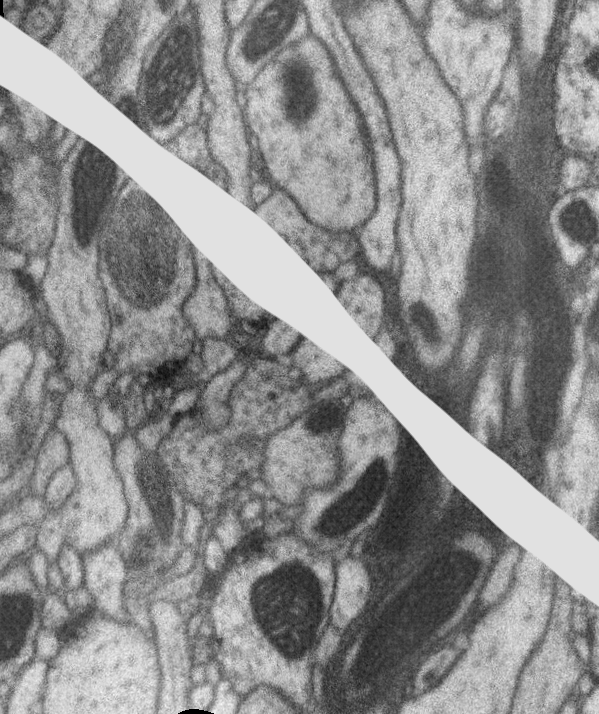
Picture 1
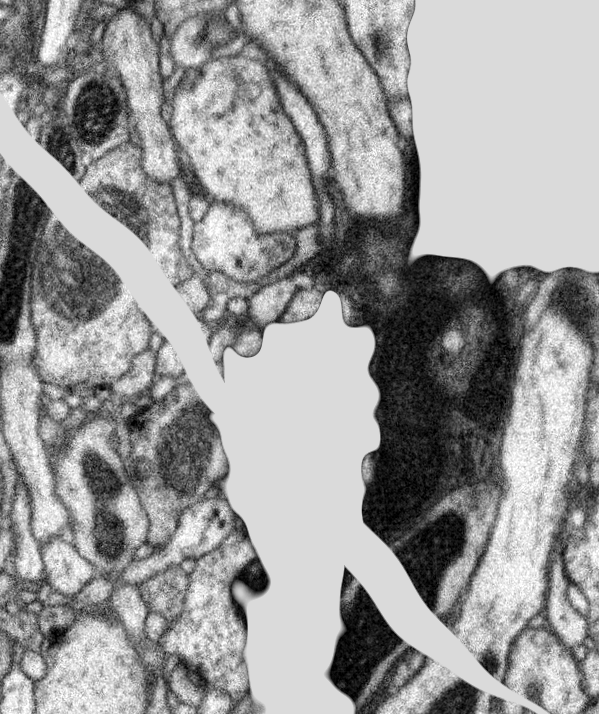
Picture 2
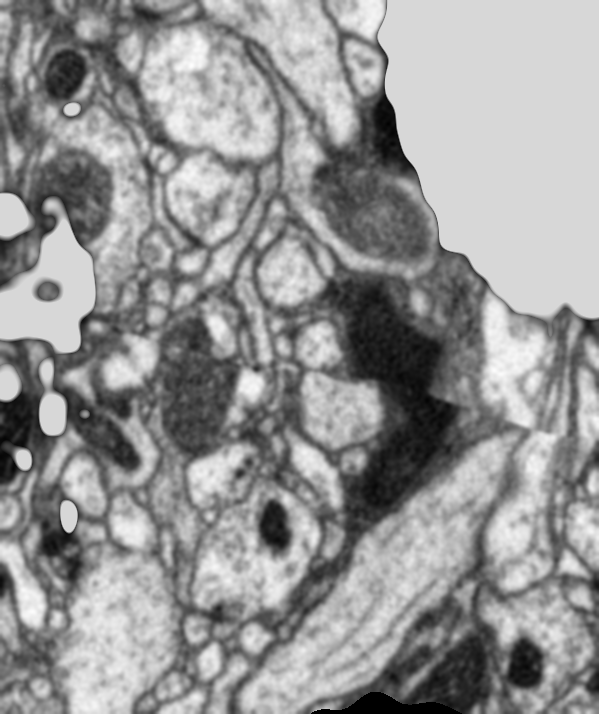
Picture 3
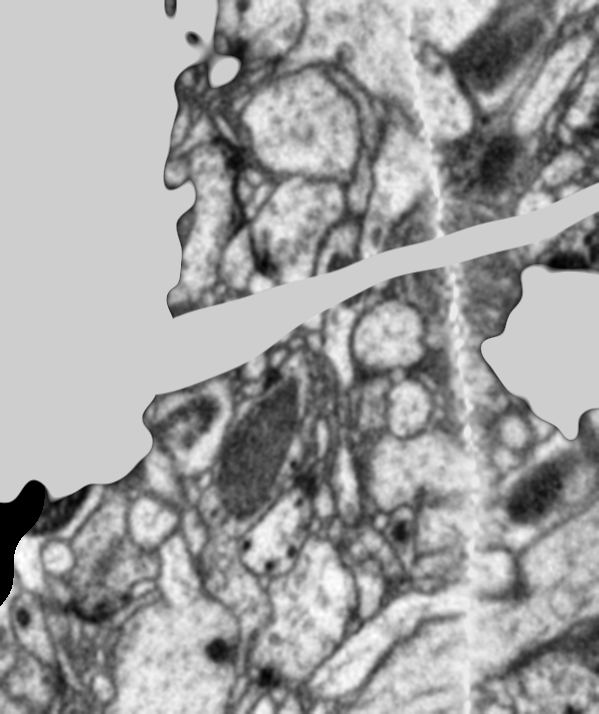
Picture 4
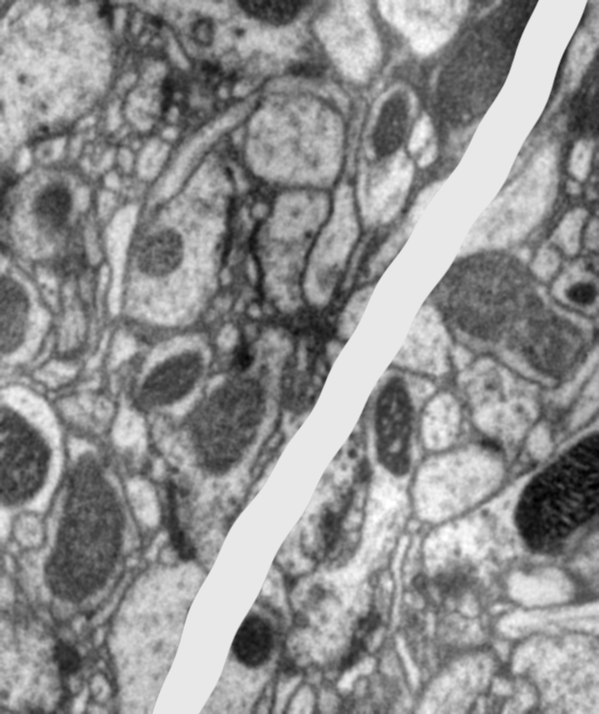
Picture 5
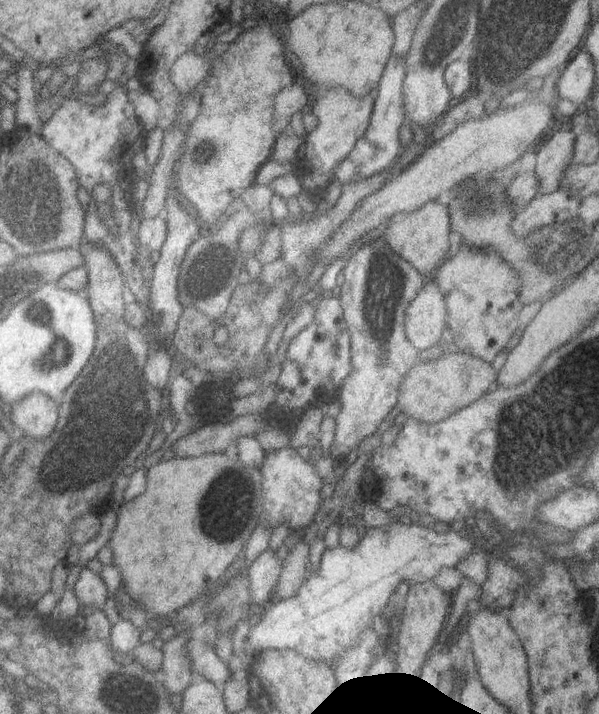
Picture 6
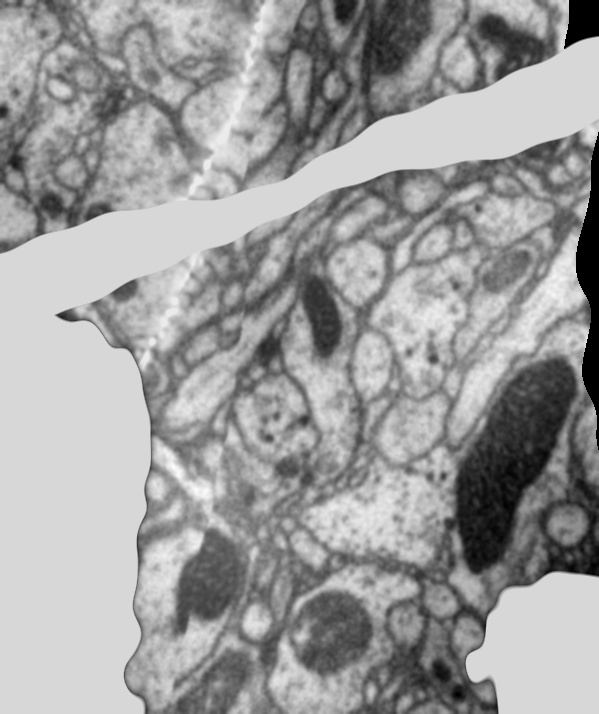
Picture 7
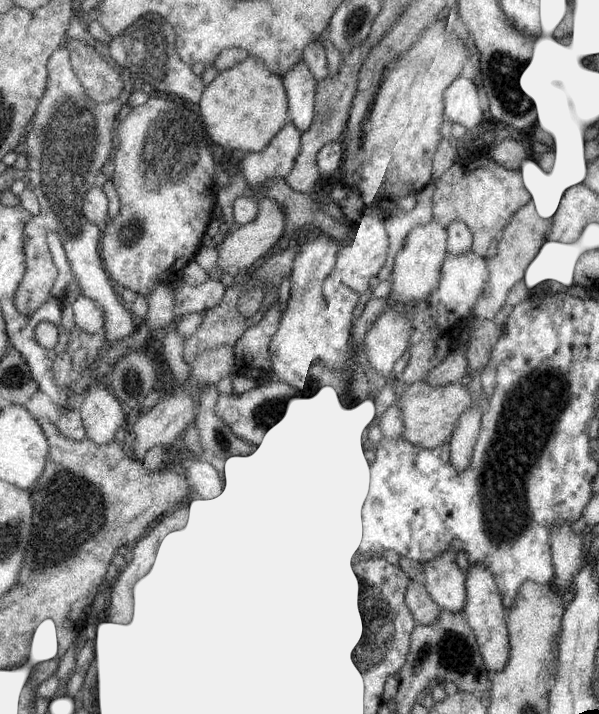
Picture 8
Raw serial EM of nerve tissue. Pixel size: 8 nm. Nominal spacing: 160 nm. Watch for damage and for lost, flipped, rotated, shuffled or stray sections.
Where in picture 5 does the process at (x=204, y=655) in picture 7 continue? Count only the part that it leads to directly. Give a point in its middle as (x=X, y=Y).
(x=165, y=643)

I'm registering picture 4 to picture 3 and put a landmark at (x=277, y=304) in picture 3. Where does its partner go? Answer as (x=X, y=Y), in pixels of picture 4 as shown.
(x=361, y=371)

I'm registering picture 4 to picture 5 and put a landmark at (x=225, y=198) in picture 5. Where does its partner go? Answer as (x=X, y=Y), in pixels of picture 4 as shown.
(x=241, y=176)

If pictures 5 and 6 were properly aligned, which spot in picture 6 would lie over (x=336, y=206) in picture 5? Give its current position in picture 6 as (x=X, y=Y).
(x=371, y=125)

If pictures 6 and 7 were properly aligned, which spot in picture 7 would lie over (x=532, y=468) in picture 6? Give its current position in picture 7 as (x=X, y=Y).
(x=491, y=492)

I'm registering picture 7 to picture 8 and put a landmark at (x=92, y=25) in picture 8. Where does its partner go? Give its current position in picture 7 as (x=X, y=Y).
(x=85, y=26)

